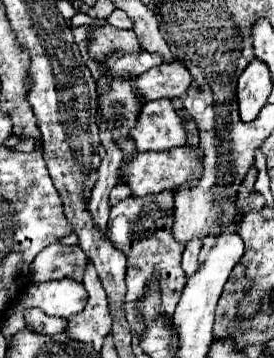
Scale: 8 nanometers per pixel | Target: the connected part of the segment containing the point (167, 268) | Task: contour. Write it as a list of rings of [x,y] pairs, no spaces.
[[[163,192],[155,196],[131,196],[133,202],[121,200],[115,206],[111,206],[111,216],[109,216],[109,226],[107,234],[111,244],[115,244],[117,250],[123,250],[127,256],[127,296],[125,296],[125,316],[129,322],[129,328],[133,332],[143,334],[143,316],[139,316],[137,302],[139,298],[145,296],[149,284],[157,278],[159,280],[159,294],[161,294],[161,314],[171,320],[175,306],[181,298],[181,290],[185,286],[185,272],[181,268],[181,256],[185,246],[179,246],[171,234],[173,226],[173,192]]]

